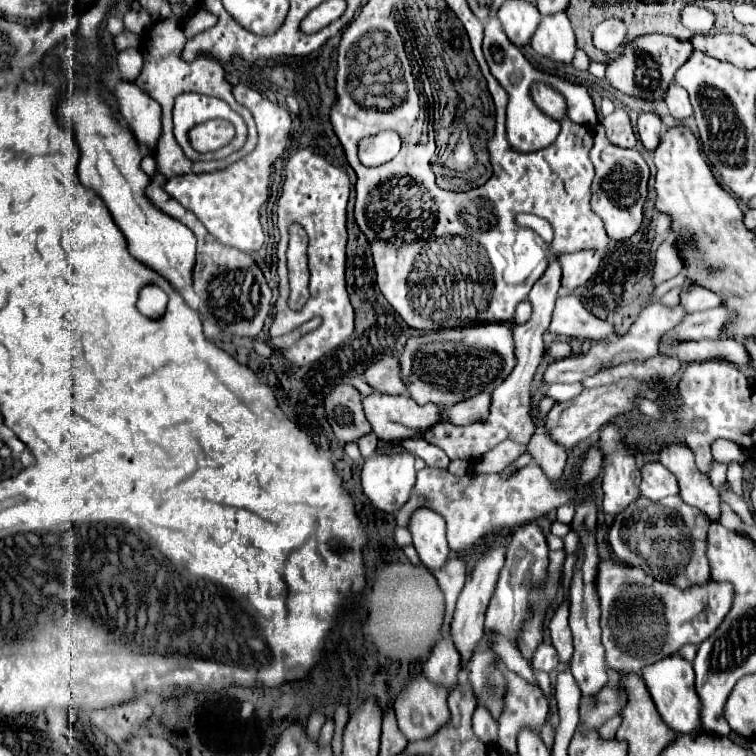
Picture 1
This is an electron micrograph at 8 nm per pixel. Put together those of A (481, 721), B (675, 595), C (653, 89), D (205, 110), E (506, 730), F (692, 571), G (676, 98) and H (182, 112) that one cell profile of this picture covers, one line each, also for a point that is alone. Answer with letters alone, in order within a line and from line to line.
A
B
C
D H
E
F
G

